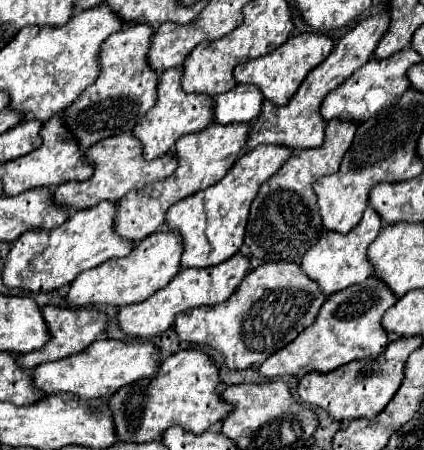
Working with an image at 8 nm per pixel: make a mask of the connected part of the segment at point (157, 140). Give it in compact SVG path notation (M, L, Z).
M181 69L163 71L157 83L157 103L133 127L133 137L139 139L143 147L143 153L141 153L143 159L151 161L151 159L163 157L171 151L173 143L179 137L187 133L203 131L211 123L209 107L213 107L213 99L205 99L205 95L185 95L185 91L181 91Z

